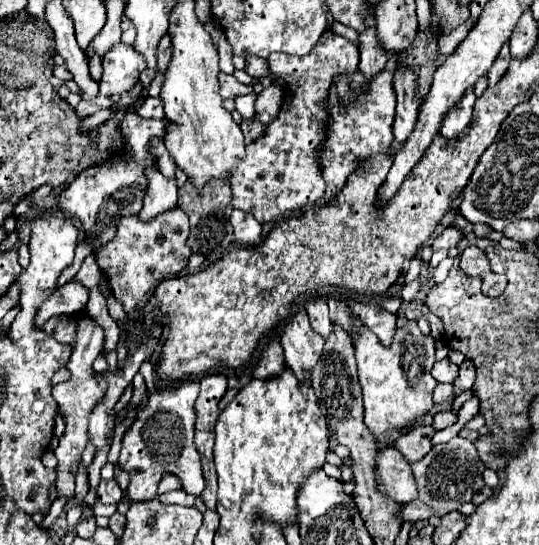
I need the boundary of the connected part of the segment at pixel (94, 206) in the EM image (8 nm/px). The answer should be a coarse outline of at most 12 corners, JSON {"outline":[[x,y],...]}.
{"outline":[[128,112],[122,146],[82,170],[56,208],[96,254],[142,210],[152,138],[170,120]]}

